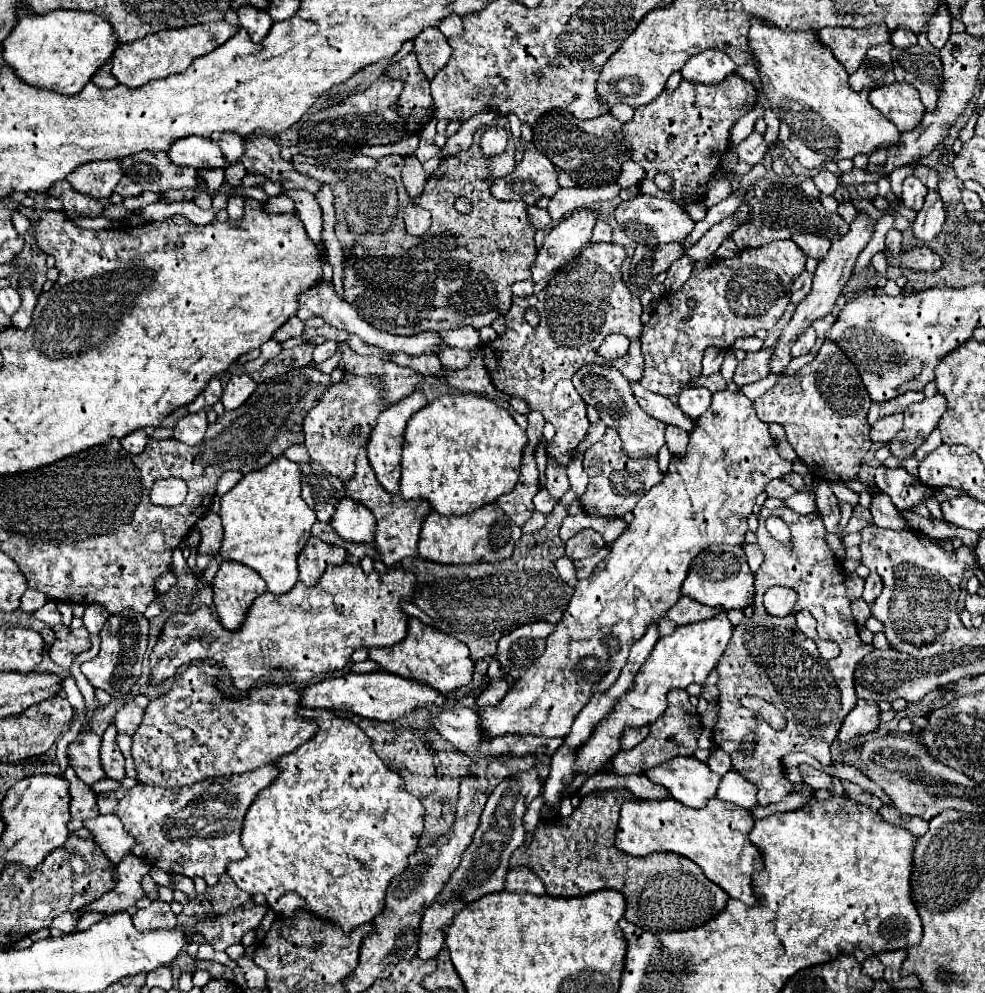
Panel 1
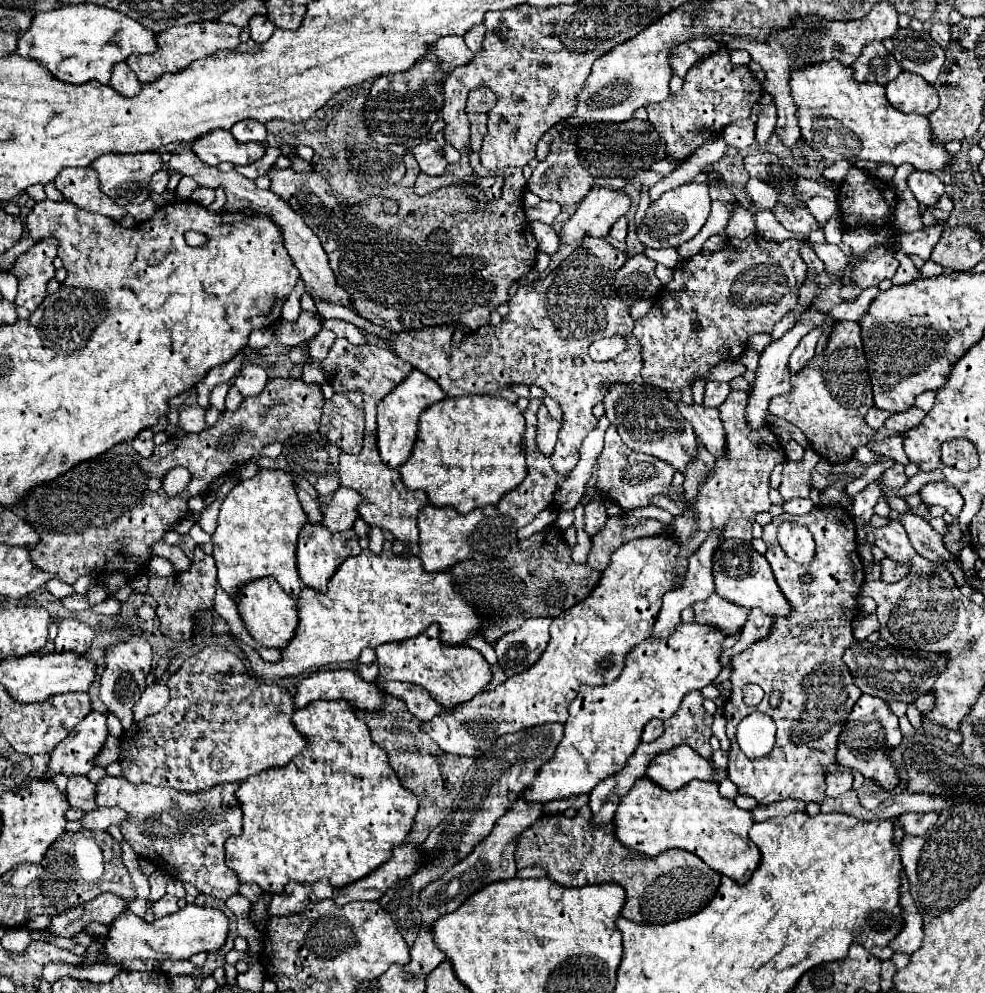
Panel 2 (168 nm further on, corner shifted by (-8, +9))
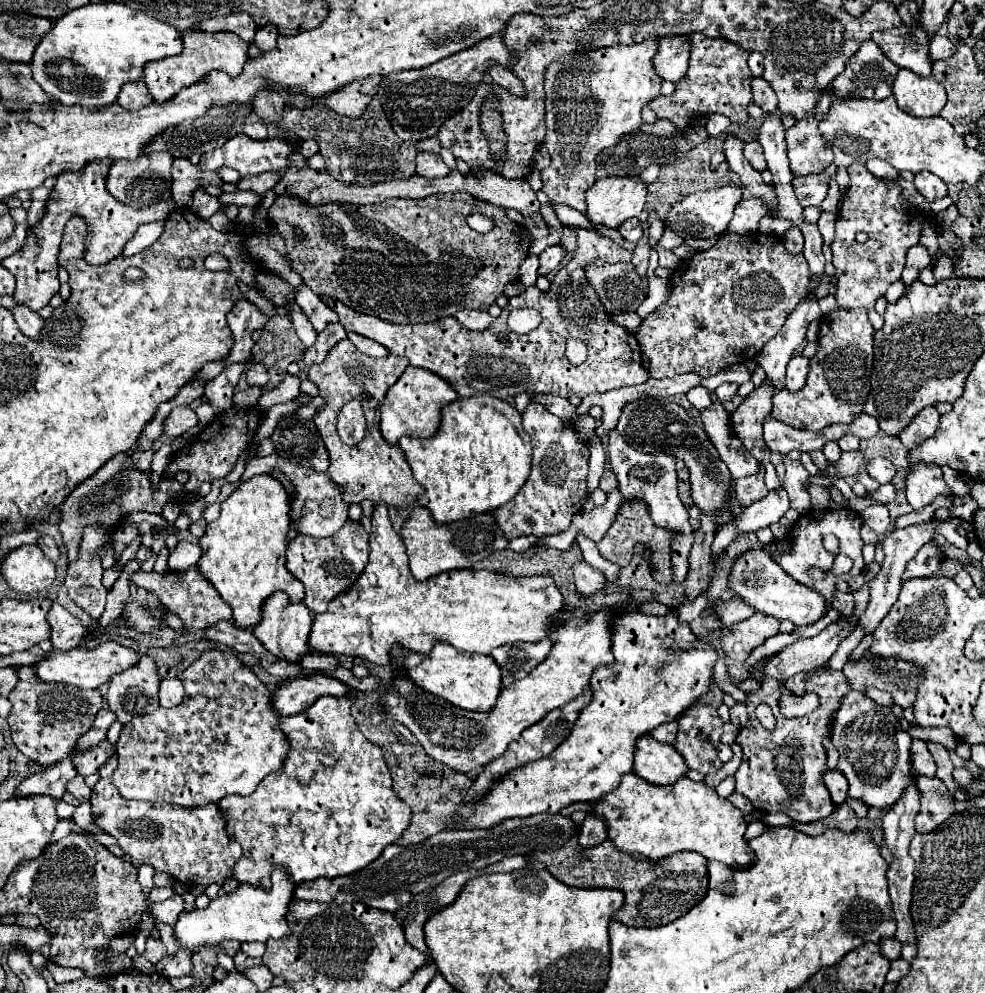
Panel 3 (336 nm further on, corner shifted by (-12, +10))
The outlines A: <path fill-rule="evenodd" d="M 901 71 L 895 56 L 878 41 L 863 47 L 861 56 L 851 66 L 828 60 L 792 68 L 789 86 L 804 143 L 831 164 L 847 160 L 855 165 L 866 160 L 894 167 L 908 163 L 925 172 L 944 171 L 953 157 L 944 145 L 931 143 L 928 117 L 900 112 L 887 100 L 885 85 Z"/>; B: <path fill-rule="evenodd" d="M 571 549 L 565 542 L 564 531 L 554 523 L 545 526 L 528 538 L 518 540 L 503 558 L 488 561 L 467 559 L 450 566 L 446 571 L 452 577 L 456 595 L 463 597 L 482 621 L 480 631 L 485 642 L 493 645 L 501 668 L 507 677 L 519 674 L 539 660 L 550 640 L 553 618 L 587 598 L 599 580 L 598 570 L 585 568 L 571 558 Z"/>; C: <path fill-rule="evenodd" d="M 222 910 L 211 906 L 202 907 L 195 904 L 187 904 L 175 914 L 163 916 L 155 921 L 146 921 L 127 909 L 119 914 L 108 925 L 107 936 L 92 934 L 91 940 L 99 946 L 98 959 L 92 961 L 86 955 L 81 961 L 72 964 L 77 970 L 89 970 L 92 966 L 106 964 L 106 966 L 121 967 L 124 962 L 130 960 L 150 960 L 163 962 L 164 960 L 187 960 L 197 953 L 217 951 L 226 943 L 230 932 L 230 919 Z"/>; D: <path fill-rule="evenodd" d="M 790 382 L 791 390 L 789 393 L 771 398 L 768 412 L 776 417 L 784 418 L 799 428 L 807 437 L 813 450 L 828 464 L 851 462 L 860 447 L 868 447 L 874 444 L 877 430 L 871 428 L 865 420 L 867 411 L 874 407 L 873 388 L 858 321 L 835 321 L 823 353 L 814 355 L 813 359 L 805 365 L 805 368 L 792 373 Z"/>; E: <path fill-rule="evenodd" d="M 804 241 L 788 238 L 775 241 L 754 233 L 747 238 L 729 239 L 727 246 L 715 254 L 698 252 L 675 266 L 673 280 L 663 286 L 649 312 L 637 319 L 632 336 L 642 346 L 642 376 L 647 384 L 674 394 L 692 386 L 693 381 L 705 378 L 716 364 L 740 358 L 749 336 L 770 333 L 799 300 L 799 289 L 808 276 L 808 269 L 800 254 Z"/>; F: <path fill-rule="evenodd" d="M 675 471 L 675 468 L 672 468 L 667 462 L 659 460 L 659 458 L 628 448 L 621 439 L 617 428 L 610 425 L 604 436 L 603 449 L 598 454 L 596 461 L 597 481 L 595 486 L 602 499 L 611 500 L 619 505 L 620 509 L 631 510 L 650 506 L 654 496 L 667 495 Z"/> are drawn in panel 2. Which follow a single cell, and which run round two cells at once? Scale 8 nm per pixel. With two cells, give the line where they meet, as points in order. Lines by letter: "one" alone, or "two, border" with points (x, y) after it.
A: two, border (851, 66), (853, 76), (859, 81), (880, 83), (884, 86)
B: two, border (552, 619), (548, 616), (528, 617), (518, 627), (502, 635), (494, 645)
C: one
D: one
E: one
F: one

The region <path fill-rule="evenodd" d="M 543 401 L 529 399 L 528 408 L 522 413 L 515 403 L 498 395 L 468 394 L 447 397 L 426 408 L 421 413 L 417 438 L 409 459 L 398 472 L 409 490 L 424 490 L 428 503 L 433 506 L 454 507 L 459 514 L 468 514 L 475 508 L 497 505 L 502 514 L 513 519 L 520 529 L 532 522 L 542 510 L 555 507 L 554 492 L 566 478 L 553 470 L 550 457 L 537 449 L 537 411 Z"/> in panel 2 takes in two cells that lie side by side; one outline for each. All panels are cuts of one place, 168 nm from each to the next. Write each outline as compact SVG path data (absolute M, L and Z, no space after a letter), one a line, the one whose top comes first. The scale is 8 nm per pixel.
M480 394L447 397L421 413L413 450L407 462L399 468L399 475L409 490L424 490L428 503L454 507L459 514L497 505L507 492L517 488L526 477L525 430L523 413L508 399Z
M540 398L529 399L528 408L523 412L523 416L526 422L526 430L524 434L524 444L525 444L525 455L526 455L526 477L517 486L517 488L507 492L501 501L497 503L497 509L502 514L507 514L507 516L513 519L516 528L520 529L532 522L532 520L539 514L542 510L555 507L554 505L554 492L558 488L558 484L566 478L566 475L559 475L558 472L553 470L550 463L550 457L547 457L537 449L536 444L536 431L537 431L537 411L539 410L543 401Z

